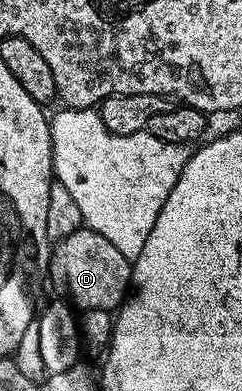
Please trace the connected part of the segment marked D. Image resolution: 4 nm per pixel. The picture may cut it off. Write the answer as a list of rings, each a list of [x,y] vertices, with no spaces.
[[[83,226],[72,236],[53,245],[48,267],[48,278],[52,280],[59,297],[65,298],[75,309],[88,310],[119,309],[129,293],[133,281],[131,259],[117,251],[100,233]]]

